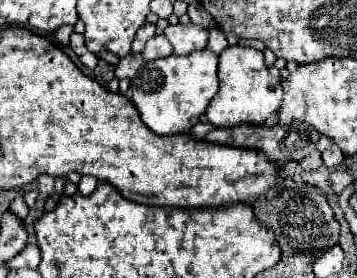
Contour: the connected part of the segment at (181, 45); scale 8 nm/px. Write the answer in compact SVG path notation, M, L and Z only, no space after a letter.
M168 25L164 29L166 39L172 43L176 55L188 55L192 51L206 49L208 45L208 29L198 25Z

